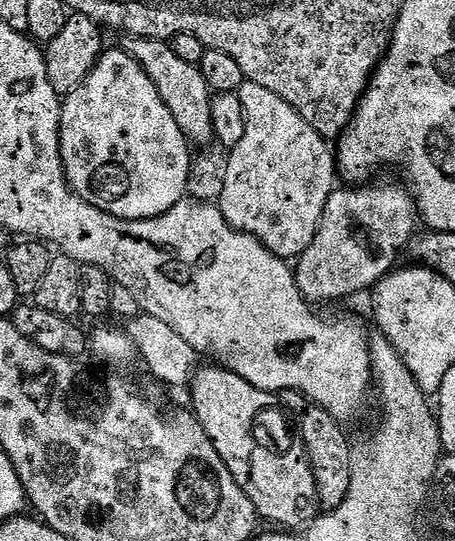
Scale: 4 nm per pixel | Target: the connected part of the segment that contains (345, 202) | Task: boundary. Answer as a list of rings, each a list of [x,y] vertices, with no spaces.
[[[378,183],[351,185],[334,191],[325,205],[313,242],[294,264],[295,280],[301,293],[304,297],[315,295],[316,304],[370,292],[392,272],[399,263],[399,255],[401,259],[407,243],[415,235],[417,212],[410,190],[395,183]]]

